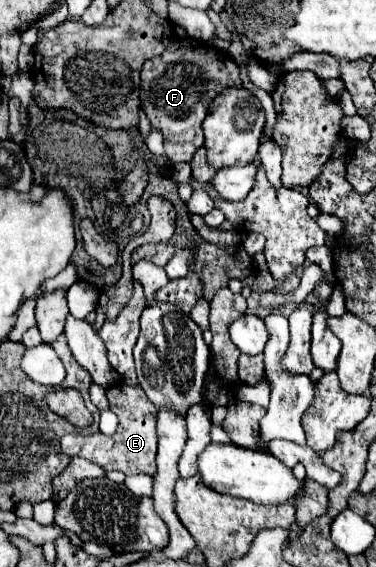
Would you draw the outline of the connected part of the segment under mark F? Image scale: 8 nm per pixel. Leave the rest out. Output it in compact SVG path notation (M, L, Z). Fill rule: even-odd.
M179 38L173 40L167 50L157 56L151 58L143 64L141 70L141 108L145 110L151 126L159 128L165 136L165 152L169 156L171 162L189 162L195 154L197 148L203 146L203 130L201 130L201 122L209 112L209 104L213 102L213 98L223 90L223 88L241 88L241 80L239 80L239 68L233 62L233 58L223 52L213 48L207 42L195 40L195 38Z

